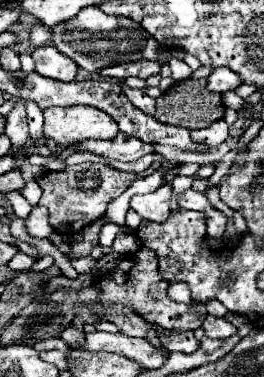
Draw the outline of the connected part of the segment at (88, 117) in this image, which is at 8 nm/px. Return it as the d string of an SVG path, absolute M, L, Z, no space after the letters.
M72 106L72 108L46 108L44 110L44 136L56 142L55 154L44 157L31 155L32 165L45 166L58 158L72 140L112 140L118 134L118 124L106 112L92 106Z

